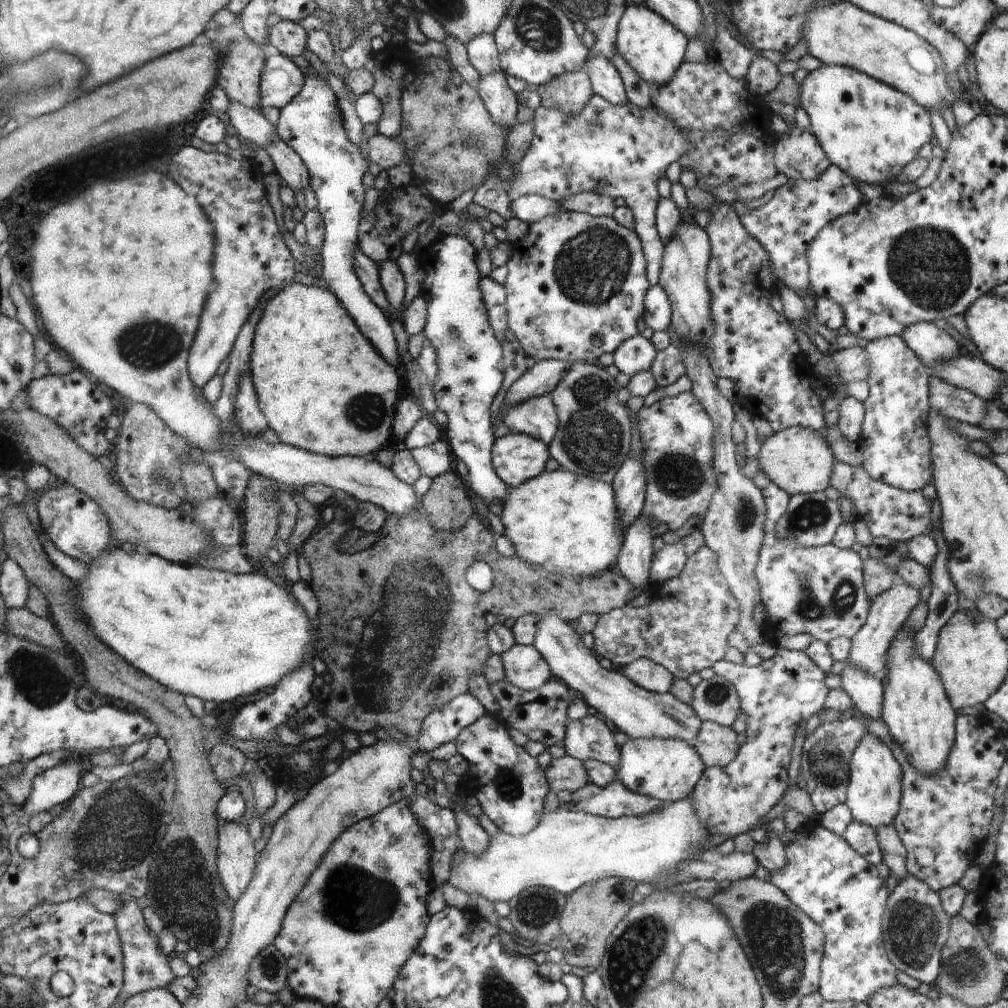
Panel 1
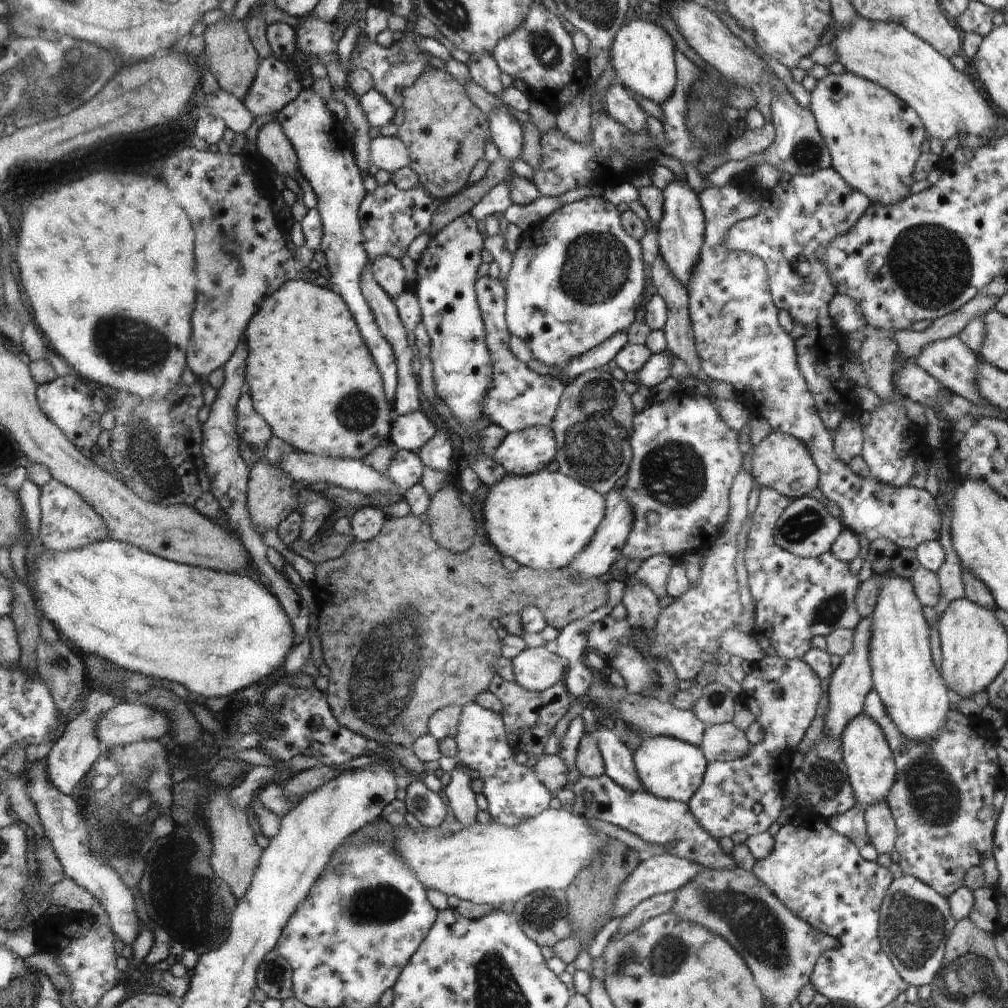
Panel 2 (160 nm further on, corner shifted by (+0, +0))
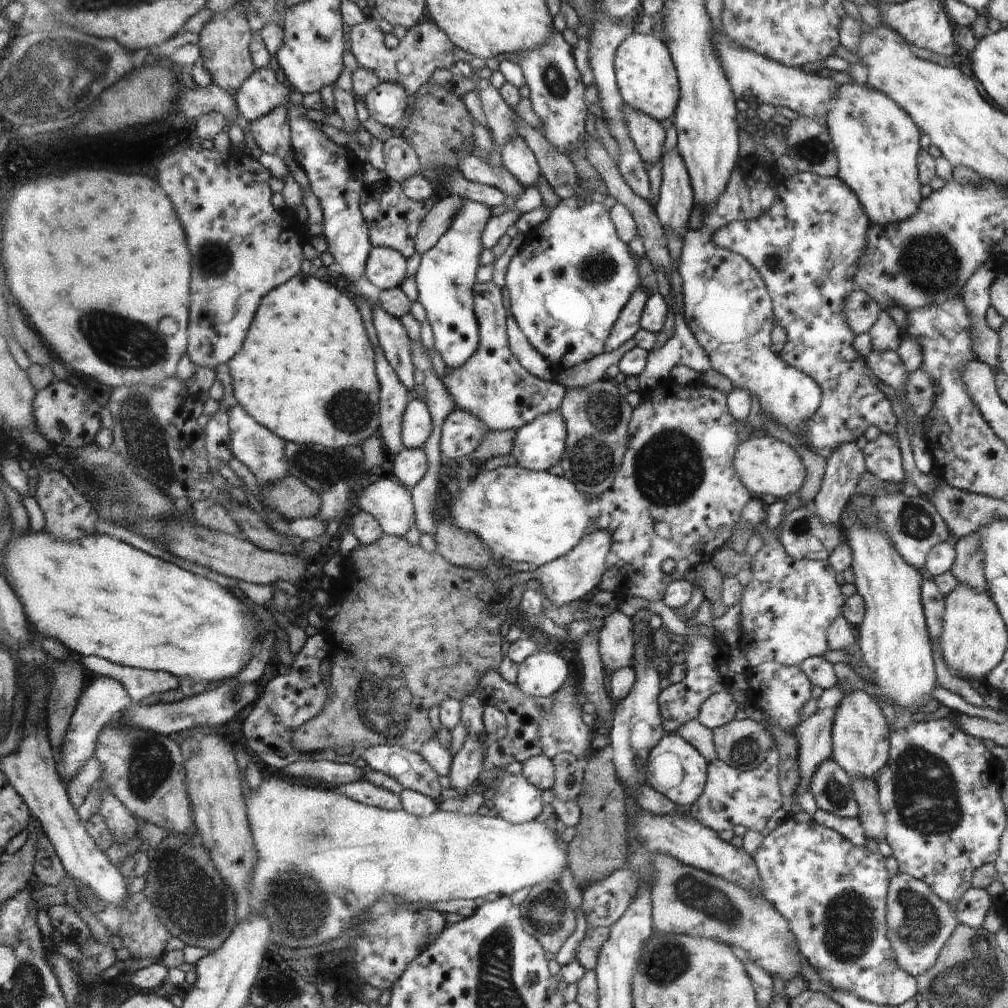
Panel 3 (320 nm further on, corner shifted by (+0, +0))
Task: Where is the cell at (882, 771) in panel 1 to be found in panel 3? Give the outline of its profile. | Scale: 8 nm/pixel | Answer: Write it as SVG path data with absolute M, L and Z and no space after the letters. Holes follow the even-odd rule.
M852 690L836 707L832 724L832 758L850 778L874 780L888 762L888 734L890 730L878 702L865 691Z

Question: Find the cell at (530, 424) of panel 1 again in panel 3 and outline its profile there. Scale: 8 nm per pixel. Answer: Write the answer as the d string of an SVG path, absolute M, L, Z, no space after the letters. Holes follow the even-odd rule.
M492 281L476 282L473 296L480 330L478 349L464 367L447 370L444 376L445 390L455 404L478 417L486 428L496 431L516 431L546 412L559 410L566 388L554 380L541 380L527 372L508 348L506 310L498 286Z

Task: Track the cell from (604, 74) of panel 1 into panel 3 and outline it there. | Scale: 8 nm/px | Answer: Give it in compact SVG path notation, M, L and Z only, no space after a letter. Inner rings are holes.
M624 104L624 114L626 114L626 126L630 138L640 151L644 164L655 165L656 162L661 161L666 131L661 123L640 110L634 110L628 104Z

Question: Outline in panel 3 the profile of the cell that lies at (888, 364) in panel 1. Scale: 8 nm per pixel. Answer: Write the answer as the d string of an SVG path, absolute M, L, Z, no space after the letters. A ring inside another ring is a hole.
M881 432L878 438L864 446L862 453L865 456L866 469L878 480L889 483L904 482L904 458L896 436Z

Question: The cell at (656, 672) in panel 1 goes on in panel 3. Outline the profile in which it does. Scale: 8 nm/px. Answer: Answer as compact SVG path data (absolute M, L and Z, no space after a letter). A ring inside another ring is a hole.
M617 608L604 618L598 639L598 652L606 674L611 674L618 668L632 667L636 653L632 618Z

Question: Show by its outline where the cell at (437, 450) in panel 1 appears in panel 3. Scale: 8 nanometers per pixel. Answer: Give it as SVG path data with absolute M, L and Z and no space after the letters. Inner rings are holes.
M462 409L454 410L442 426L441 458L447 458L450 466L455 459L471 456L488 430L474 414Z

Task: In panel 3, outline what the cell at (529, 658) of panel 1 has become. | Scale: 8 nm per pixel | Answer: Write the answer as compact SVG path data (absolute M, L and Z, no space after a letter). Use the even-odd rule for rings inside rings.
M536 652L517 666L518 687L528 696L552 696L570 676L566 660L555 653Z

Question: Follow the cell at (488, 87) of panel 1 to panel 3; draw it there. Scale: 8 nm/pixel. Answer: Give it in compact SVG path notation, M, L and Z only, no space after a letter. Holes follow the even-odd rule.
M514 136L498 150L502 164L527 189L538 184L540 168L532 150L520 136Z

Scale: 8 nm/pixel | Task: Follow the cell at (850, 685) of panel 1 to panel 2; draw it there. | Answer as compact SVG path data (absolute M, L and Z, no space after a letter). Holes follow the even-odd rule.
M875 689L868 692L862 714L881 726L894 756L898 756L898 784L890 788L886 805L898 830L895 851L900 856L902 874L914 876L941 896L951 896L964 885L966 872L993 853L998 817L993 797L1006 785L998 760L998 742L978 734L979 718L959 712L949 713L946 728L936 740L910 742L898 732Z

